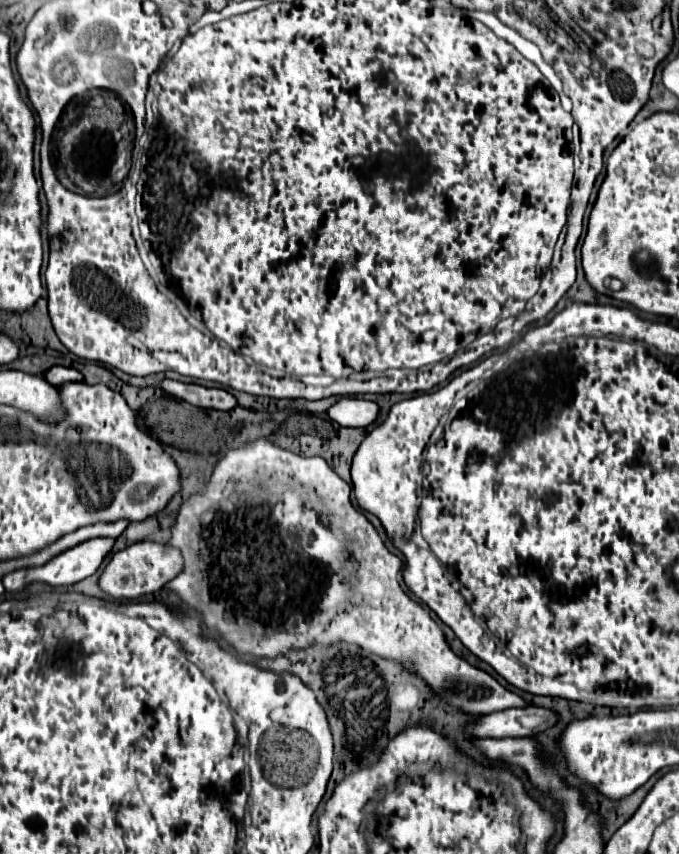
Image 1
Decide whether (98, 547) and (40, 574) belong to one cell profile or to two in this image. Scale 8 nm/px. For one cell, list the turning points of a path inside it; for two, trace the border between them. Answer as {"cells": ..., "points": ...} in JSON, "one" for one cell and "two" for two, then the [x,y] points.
{"cells":"one","points":[[57,564]]}

